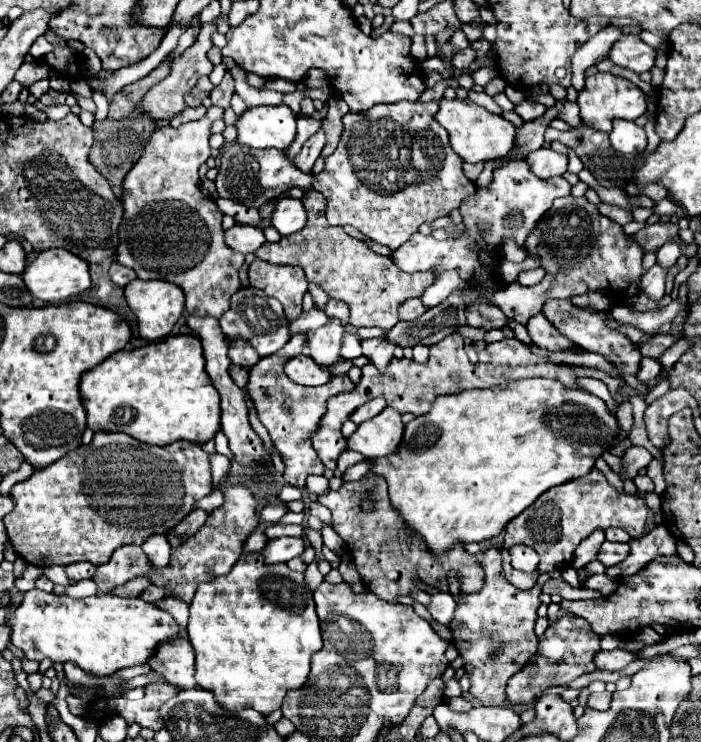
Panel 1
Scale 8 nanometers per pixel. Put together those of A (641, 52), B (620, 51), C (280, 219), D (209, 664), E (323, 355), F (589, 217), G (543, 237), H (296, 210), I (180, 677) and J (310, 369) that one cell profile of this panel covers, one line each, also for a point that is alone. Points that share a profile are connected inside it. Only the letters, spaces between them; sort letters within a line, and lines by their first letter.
A B
C H
D
E
F G
I
J

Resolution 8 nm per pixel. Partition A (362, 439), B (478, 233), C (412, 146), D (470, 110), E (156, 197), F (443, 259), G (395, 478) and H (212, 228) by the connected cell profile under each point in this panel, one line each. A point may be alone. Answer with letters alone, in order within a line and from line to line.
A
B F
C
D
E H
G

